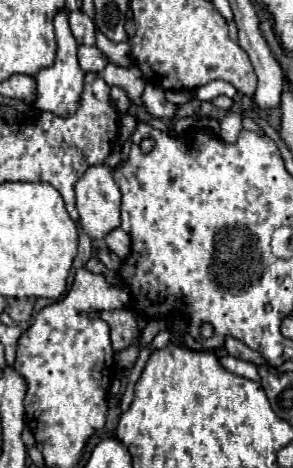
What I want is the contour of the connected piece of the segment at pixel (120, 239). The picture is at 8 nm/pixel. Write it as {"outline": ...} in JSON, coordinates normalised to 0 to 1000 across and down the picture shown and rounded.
{"outline":[[[375,496],[355,513],[362,513],[369,530],[375,530],[403,551],[416,551],[416,556],[437,551],[437,543],[444,543],[444,504],[437,504],[430,496]]]}

